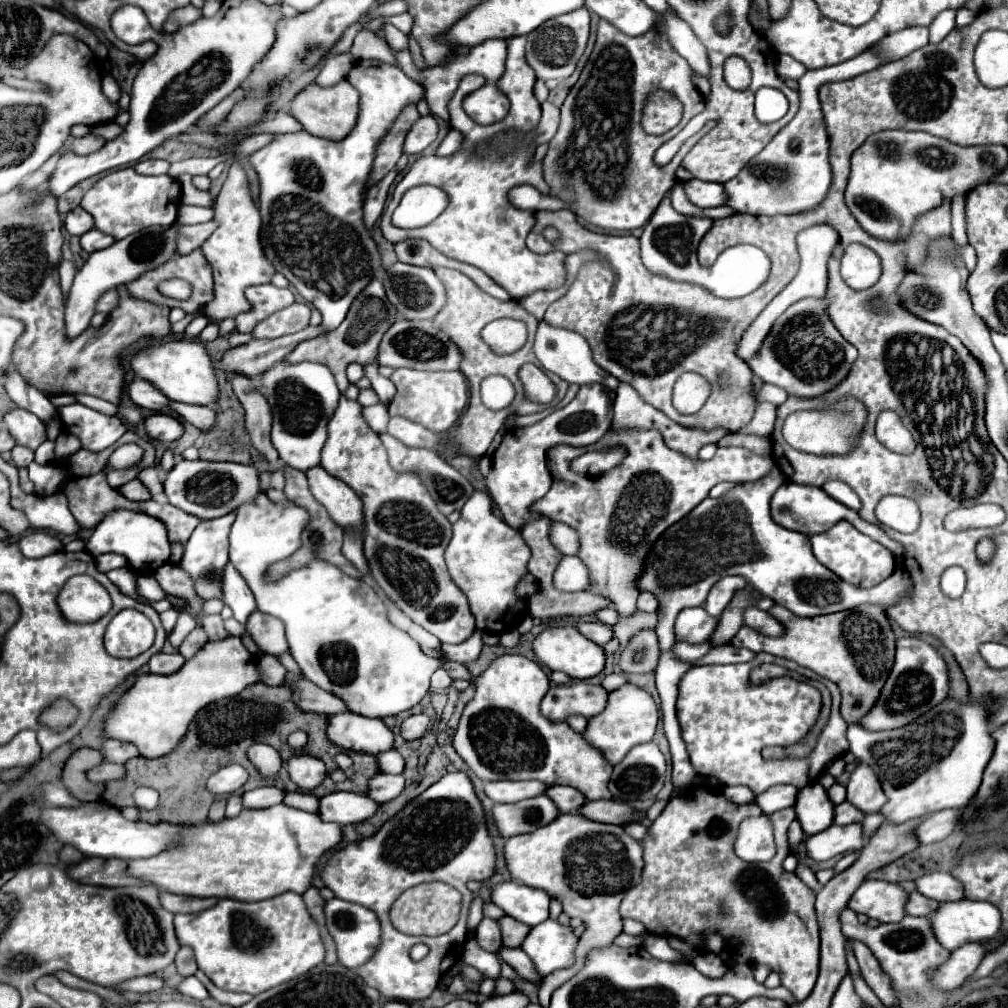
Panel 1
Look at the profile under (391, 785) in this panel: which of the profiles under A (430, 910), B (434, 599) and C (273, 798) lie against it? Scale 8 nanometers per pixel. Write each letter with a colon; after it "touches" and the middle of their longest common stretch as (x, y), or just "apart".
A: apart
B: apart
C: apart

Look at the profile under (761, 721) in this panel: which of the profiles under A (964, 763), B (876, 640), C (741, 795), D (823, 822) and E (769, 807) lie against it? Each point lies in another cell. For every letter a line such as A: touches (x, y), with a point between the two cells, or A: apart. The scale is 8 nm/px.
A: touches (847, 739)
B: touches (844, 720)
C: touches (740, 785)
D: touches (808, 784)
E: touches (778, 784)

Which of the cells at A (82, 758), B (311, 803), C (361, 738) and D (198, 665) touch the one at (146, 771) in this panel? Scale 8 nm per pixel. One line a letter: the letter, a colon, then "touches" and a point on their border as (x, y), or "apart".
A: touches (103, 791)
B: touches (293, 791)
C: touches (328, 738)
D: touches (194, 718)

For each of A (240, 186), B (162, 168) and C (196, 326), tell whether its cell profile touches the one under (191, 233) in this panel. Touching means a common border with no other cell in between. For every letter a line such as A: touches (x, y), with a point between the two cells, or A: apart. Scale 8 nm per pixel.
A: touches (211, 233)
B: apart
C: apart

